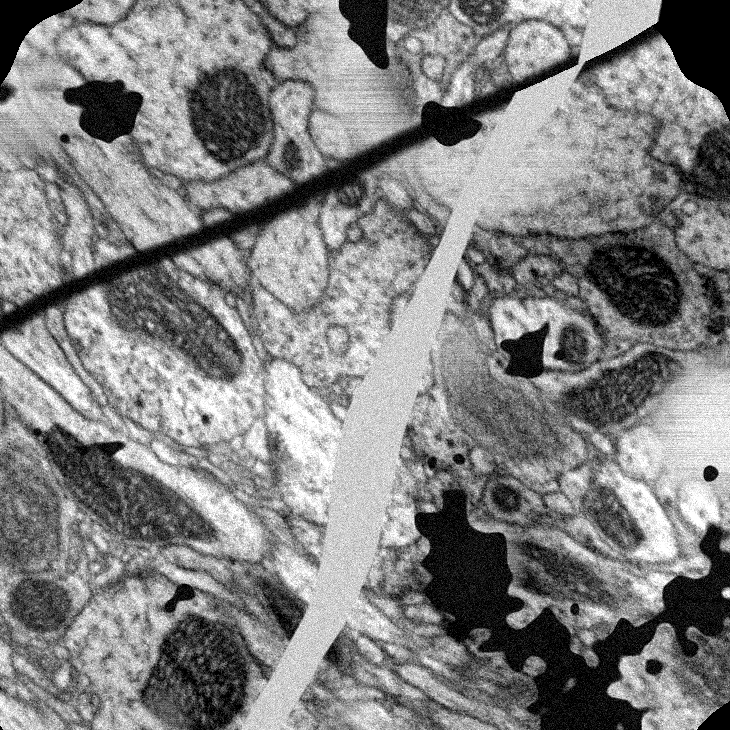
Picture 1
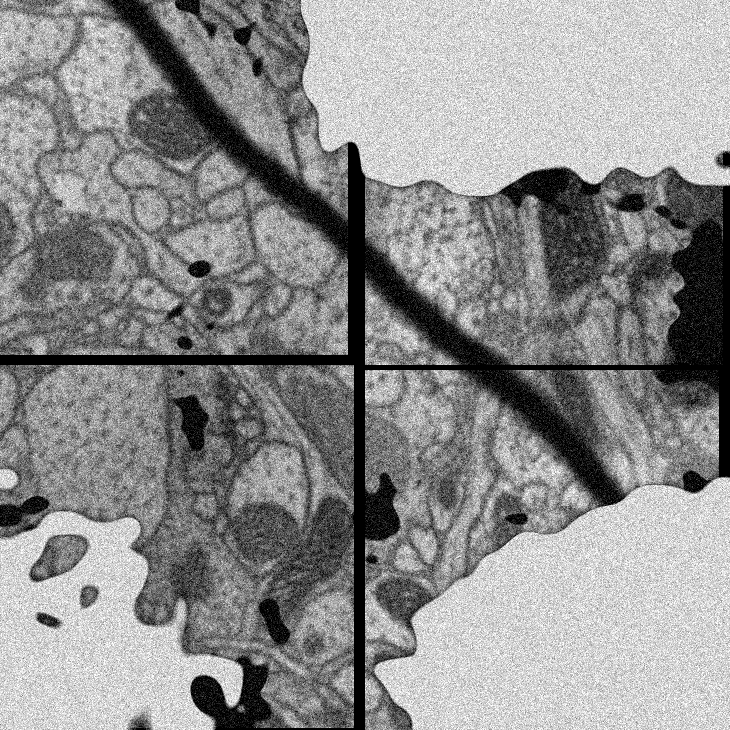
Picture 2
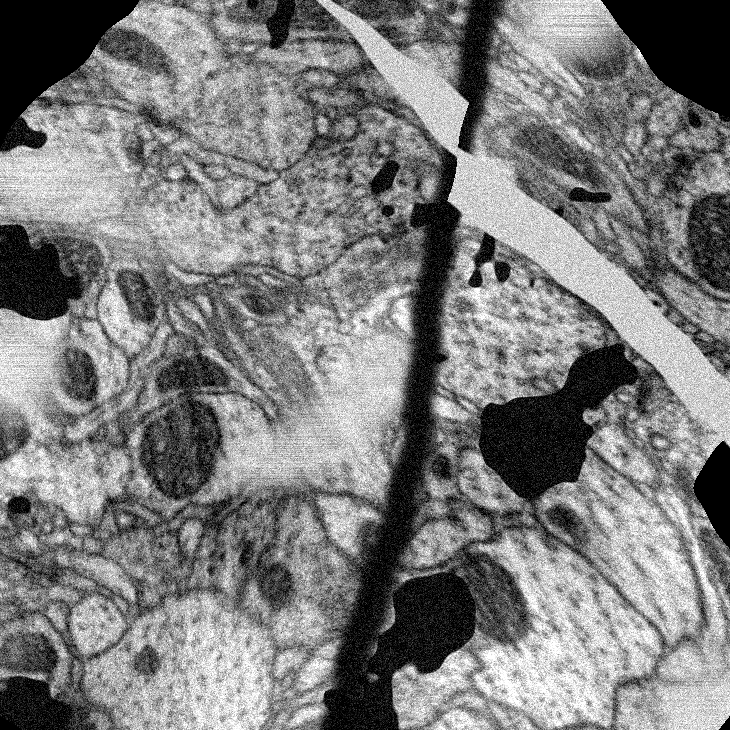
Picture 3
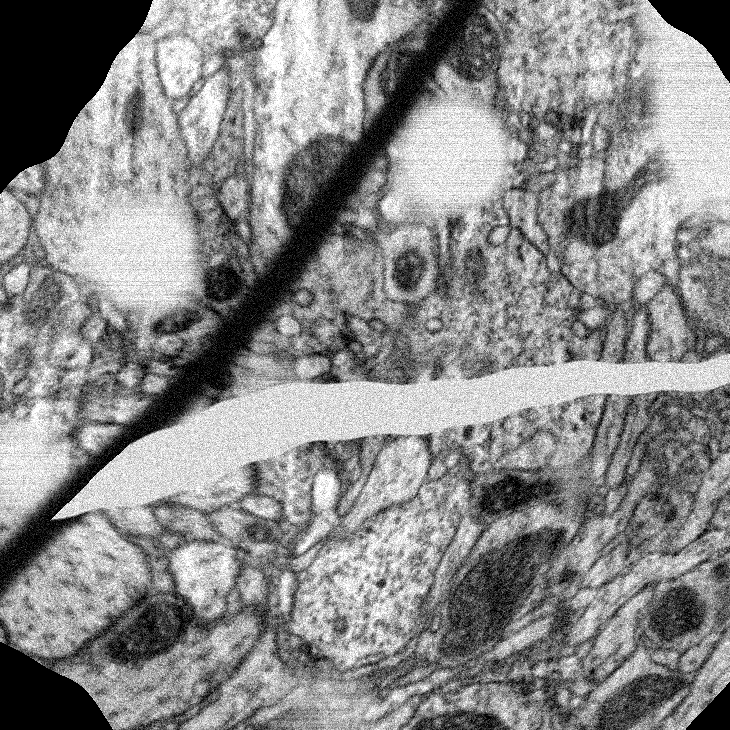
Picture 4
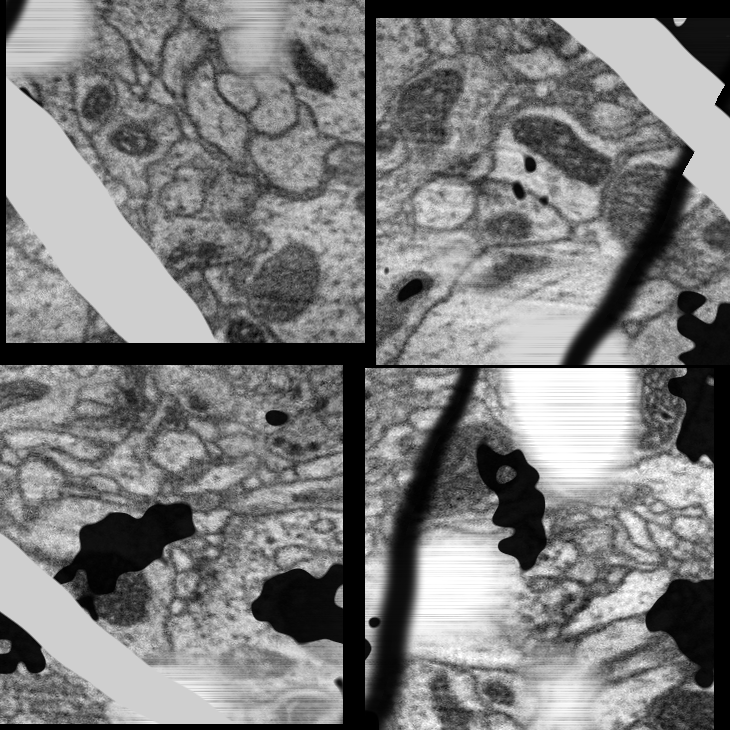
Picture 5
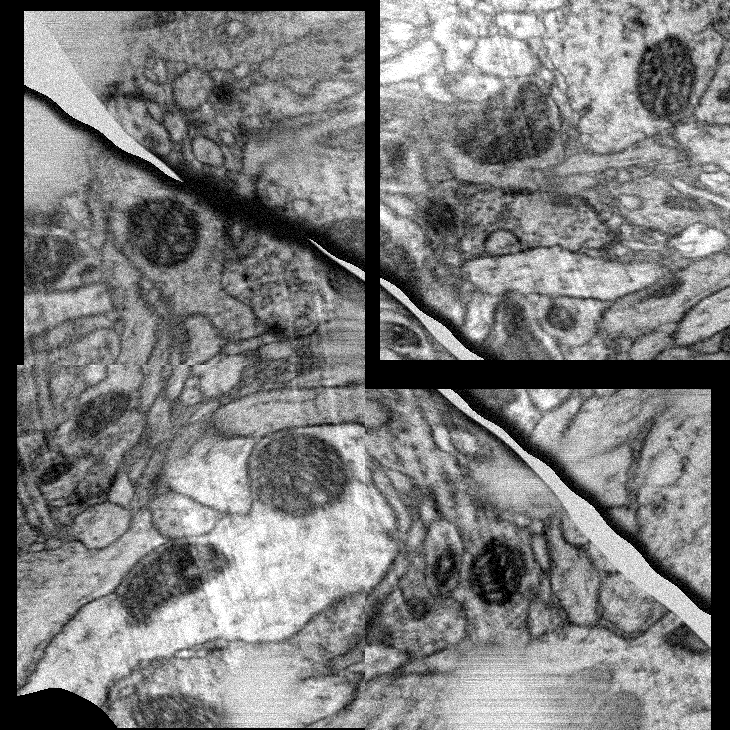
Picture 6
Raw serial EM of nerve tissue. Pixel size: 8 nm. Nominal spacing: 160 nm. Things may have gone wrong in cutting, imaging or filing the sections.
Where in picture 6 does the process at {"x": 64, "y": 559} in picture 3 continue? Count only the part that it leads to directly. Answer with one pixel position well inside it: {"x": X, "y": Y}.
{"x": 370, "y": 662}

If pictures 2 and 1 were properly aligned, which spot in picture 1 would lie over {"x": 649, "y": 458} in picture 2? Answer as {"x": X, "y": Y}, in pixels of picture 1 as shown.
{"x": 316, "y": 684}

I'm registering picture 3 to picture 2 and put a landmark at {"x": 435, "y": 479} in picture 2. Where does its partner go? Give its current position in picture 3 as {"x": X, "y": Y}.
{"x": 241, "y": 300}

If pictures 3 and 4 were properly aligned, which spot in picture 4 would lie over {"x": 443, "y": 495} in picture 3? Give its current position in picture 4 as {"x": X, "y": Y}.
{"x": 200, "y": 510}

